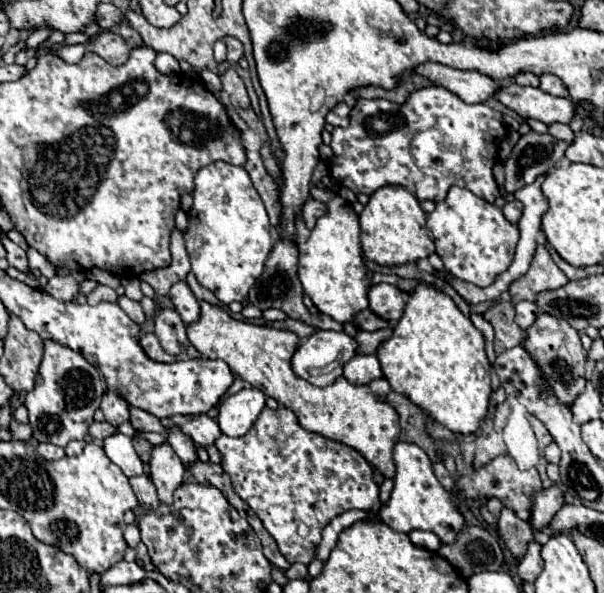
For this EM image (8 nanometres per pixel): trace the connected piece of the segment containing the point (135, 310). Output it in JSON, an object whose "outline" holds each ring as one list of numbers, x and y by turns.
{"outline":[[121,296,121,298,119,298,119,306,121,306,121,308,127,312,127,316,129,316,133,322,137,322,139,326,145,322,145,314,143,314,139,302,133,302,133,300,129,300,127,296]]}

